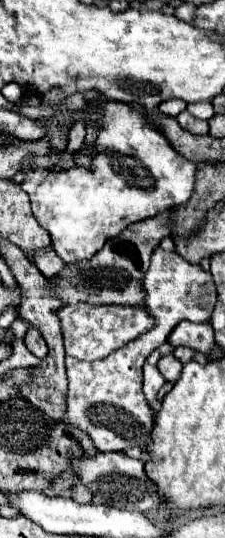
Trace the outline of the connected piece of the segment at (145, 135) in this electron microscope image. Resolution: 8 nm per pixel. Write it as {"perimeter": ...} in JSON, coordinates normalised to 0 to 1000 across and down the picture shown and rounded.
{"perimeter":[[[471,190],[453,201],[453,216],[400,212],[400,219],[444,227],[436,257],[418,264],[436,290],[409,294],[409,316],[382,316],[373,309],[329,309],[311,316],[240,323],[196,312],[169,312],[169,316],[124,316],[98,338],[98,349],[133,364],[151,405],[196,428],[213,428],[213,435],[231,439],[240,468],[302,491],[347,491],[364,483],[409,480],[462,457],[462,450],[498,439],[524,439],[542,424],[622,413],[640,405],[747,394],[782,383],[809,383],[862,361],[871,305],[800,290],[747,268],[747,260],[720,249],[702,249],[684,234],[649,227],[631,201],[587,204],[569,193],[542,190]]]}

